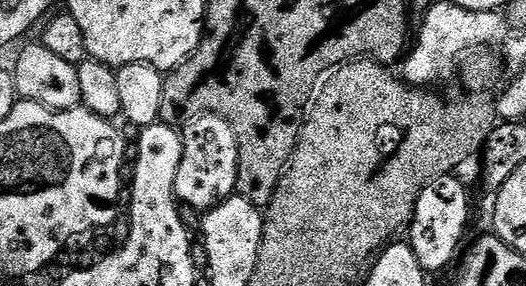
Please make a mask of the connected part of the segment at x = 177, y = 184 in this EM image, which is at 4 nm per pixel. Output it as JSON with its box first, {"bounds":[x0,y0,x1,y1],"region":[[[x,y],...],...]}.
{"bounds":[174,112,238,210],"region":[[[199,112],[187,120],[190,121],[180,128],[182,157],[174,175],[174,195],[183,205],[209,210],[235,195],[238,187],[236,134],[224,118],[211,112]]]}

